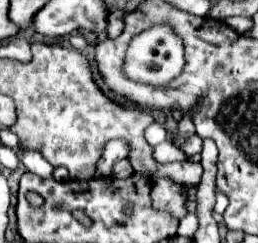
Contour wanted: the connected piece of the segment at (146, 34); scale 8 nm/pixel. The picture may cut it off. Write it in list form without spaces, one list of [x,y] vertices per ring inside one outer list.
[[[156,24],[134,36],[126,48],[122,74],[134,82],[150,84],[150,86],[168,86],[174,78],[180,76],[184,68],[184,44],[182,38],[174,32],[170,24]]]

